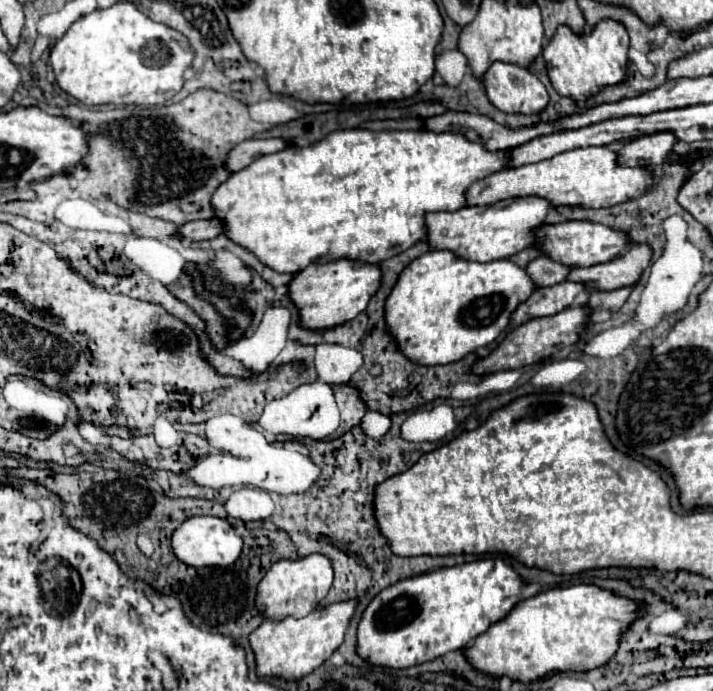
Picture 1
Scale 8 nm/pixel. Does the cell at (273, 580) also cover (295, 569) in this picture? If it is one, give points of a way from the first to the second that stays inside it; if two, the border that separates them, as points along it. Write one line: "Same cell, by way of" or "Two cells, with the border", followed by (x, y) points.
Same cell, by way of (277, 576)

